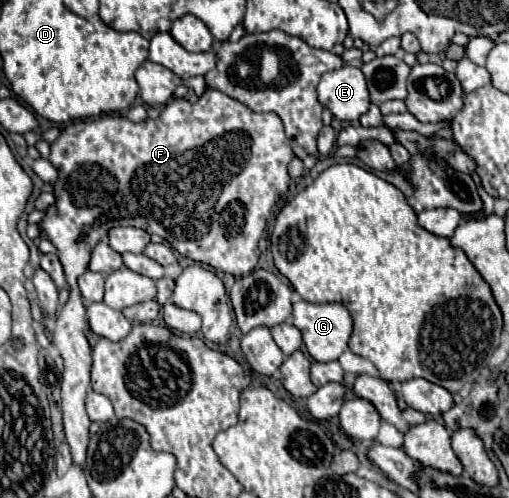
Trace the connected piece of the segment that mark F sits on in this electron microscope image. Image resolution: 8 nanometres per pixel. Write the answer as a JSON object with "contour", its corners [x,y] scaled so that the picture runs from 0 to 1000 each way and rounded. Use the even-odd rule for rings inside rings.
{"contour":[[[409,177],[385,209],[373,209],[361,197],[338,197],[306,241],[267,249],[248,233],[228,229],[157,241],[130,253],[98,301],[98,325],[114,341],[114,361],[106,365],[110,406],[90,422],[75,454],[79,478],[90,478],[110,494],[138,582],[134,606],[118,618],[106,643],[102,687],[126,719],[118,775],[130,884],[145,932],[161,936],[169,924],[177,855],[165,823],[169,787],[177,783],[177,695],[165,675],[169,614],[149,558],[173,542],[185,494],[204,482],[220,458],[263,454],[291,470],[318,474],[354,514],[413,530],[417,538],[464,558],[491,550],[507,530],[507,482],[519,470],[534,414],[566,386],[570,353],[562,329],[578,317],[578,305],[542,229],[507,229],[475,205],[417,177]]]}

